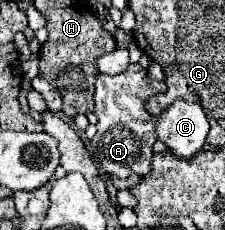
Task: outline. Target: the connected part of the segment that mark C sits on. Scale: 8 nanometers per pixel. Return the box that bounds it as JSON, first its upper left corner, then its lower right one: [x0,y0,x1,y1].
[157,101,209,159]

